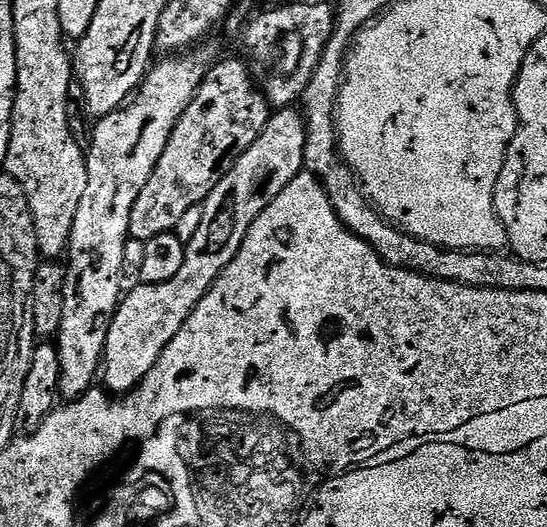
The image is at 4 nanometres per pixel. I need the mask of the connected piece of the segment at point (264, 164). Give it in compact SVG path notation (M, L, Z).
M289 107L276 111L271 121L265 126L265 130L257 138L257 142L253 142L253 146L245 150L237 166L233 166L233 170L229 170L229 174L221 178L218 186L207 195L202 205L201 226L197 234L186 241L187 253L180 273L171 278L169 282L143 283L120 299L119 309L116 310L113 322L109 326L105 367L101 372L101 380L107 383L105 388L108 393L134 392L141 381L153 370L153 366L157 366L165 346L169 346L169 342L177 338L189 314L193 314L193 310L201 302L201 298L205 298L207 291L215 285L219 275L231 265L233 258L237 258L253 222L257 222L257 218L261 218L261 214L271 205L273 198L277 198L277 194L281 194L281 190L285 190L285 186L289 186L289 182L293 182L293 178L297 178L297 174L304 171L307 122L302 111L295 111L299 110Z

